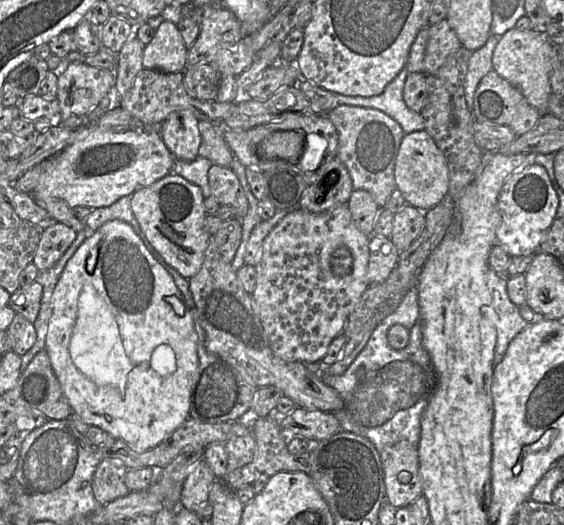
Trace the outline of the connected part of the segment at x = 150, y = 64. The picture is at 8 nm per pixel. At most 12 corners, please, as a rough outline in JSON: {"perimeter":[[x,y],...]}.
{"perimeter":[[164,21],[143,48],[143,67],[183,72],[187,50]]}

